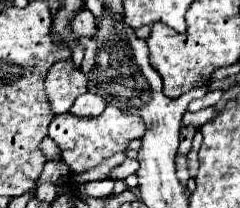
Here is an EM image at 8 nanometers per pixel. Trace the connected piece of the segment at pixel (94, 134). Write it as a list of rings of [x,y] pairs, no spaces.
[[[108,104],[104,114],[90,120],[80,120],[78,116],[72,116],[70,112],[64,116],[56,116],[48,128],[48,136],[62,148],[62,160],[72,168],[72,172],[86,172],[88,168],[94,168],[102,164],[106,158],[110,158],[116,152],[124,152],[132,138],[142,138],[146,132],[142,116],[126,114],[120,108]]]

